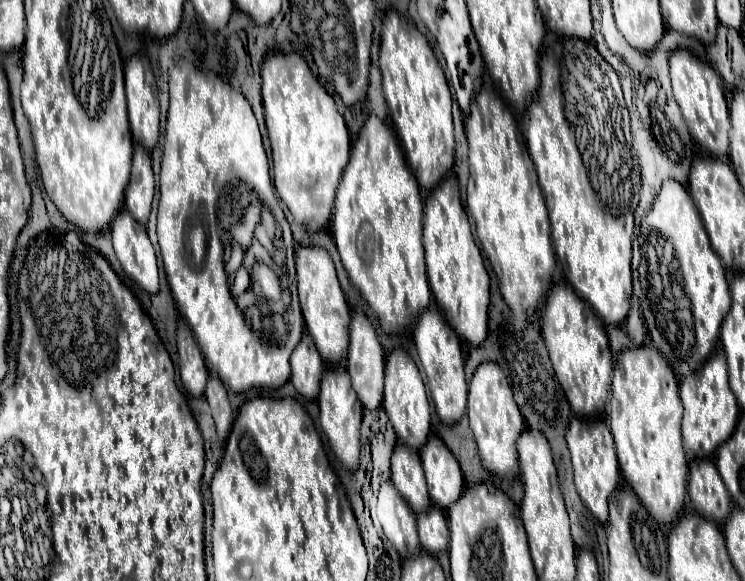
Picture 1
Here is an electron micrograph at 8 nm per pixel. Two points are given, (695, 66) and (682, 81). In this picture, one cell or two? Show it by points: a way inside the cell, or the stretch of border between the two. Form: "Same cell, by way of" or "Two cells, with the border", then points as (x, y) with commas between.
Same cell, by way of (680, 63), (682, 78)

